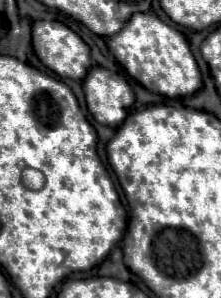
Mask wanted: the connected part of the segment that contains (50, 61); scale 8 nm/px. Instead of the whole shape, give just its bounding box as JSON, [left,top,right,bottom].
[33,21,91,79]

